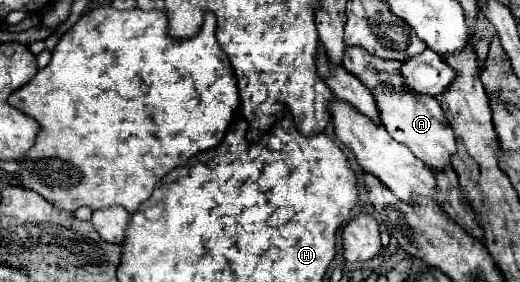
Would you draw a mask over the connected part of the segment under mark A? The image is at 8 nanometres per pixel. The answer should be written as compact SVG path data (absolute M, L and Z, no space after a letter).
M382 90L382 94L374 94L374 100L378 102L378 110L382 110L382 126L396 142L408 146L416 158L424 160L436 172L444 172L446 166L452 164L452 154L456 154L456 138L446 122L446 116L442 114L440 102L434 96L420 94L414 98L410 90L406 90L406 94L390 94L390 90Z

